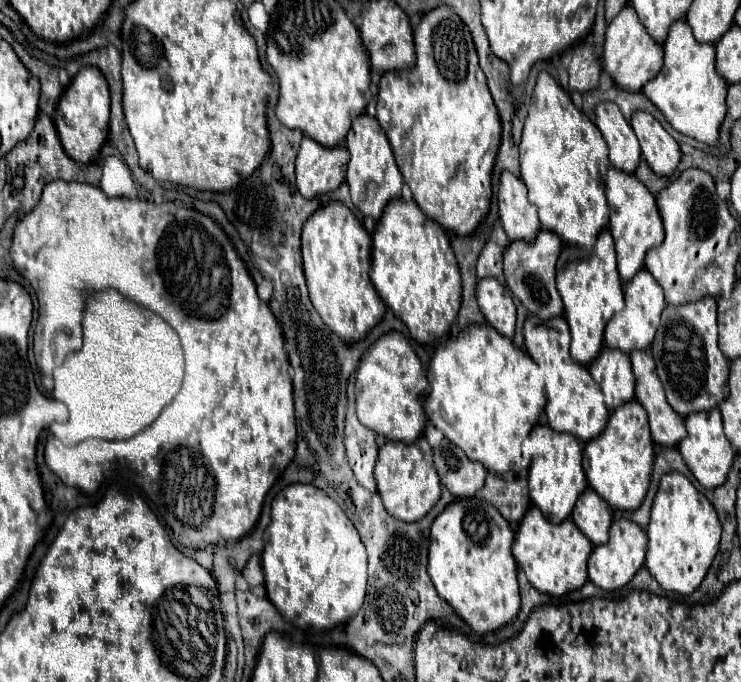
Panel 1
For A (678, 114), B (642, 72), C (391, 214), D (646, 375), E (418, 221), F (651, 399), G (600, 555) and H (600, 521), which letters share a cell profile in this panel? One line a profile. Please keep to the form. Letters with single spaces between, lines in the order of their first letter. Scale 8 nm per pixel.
A
B
C E
D F
G
H

